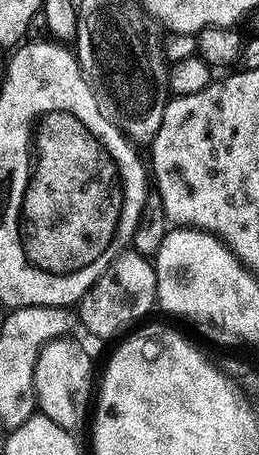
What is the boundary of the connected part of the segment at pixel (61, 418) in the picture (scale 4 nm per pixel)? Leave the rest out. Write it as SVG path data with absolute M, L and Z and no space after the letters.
M72 336L54 337L47 342L39 351L39 359L35 363L35 379L33 386L37 392L37 409L44 417L51 419L51 423L59 423L59 427L70 431L77 431L81 424L86 424L85 404L90 404L91 390L95 385L95 373L93 377L93 361L89 358L89 353L77 341L72 341Z

